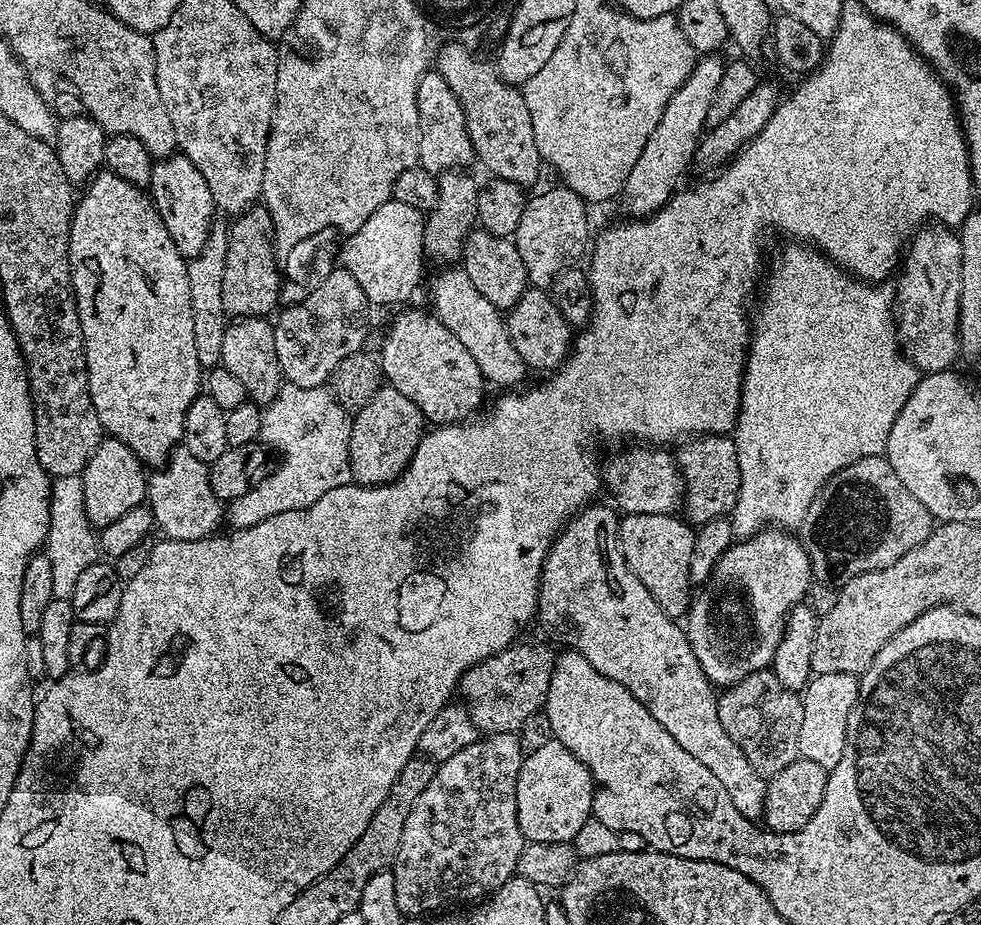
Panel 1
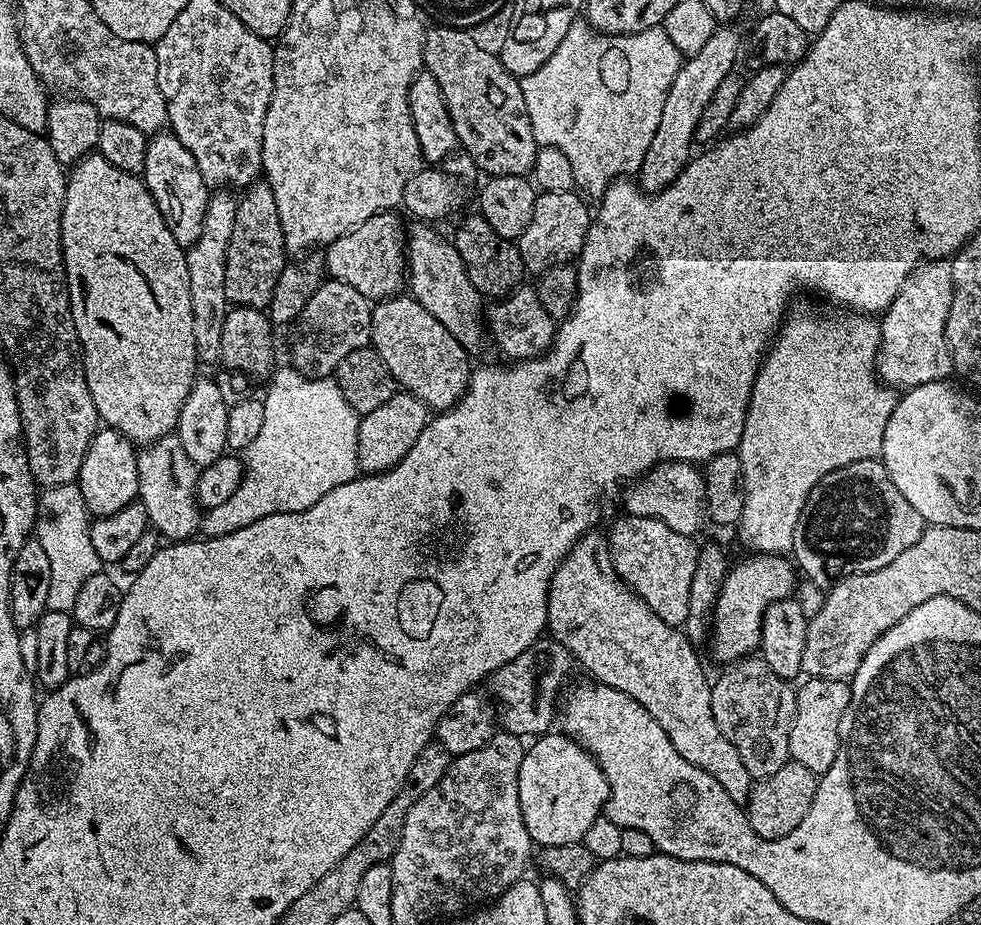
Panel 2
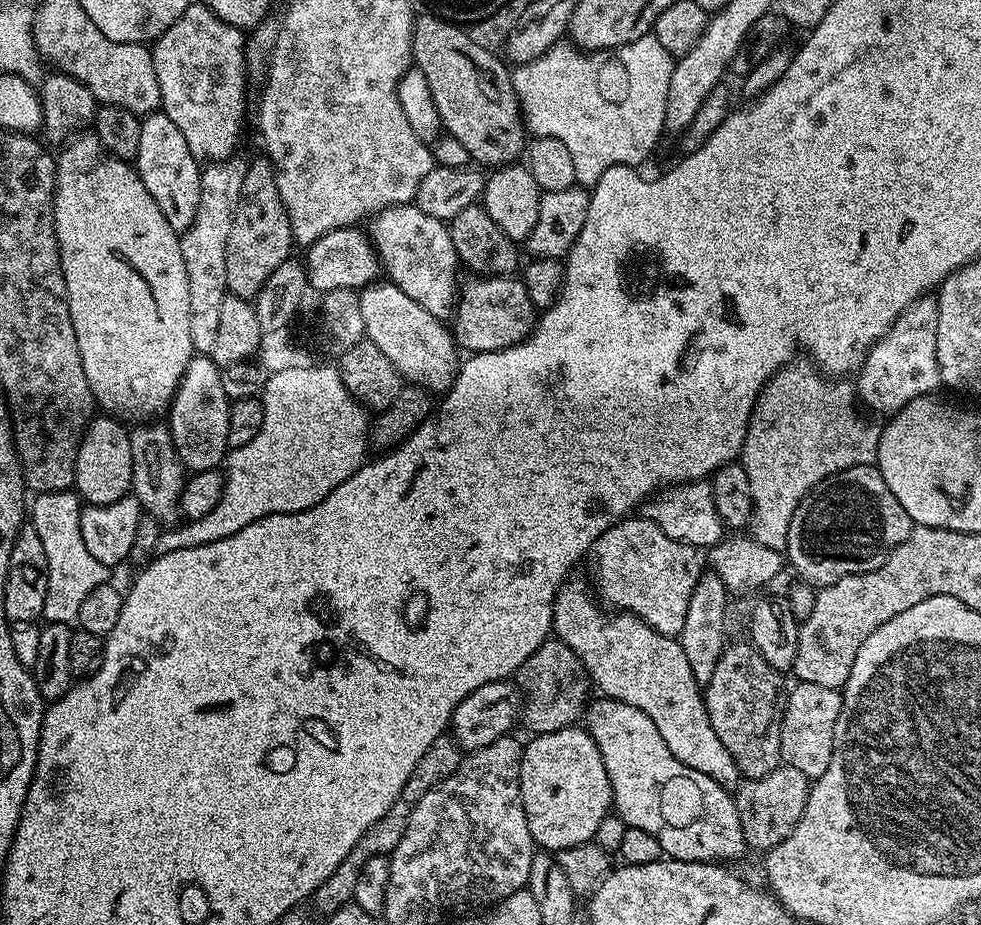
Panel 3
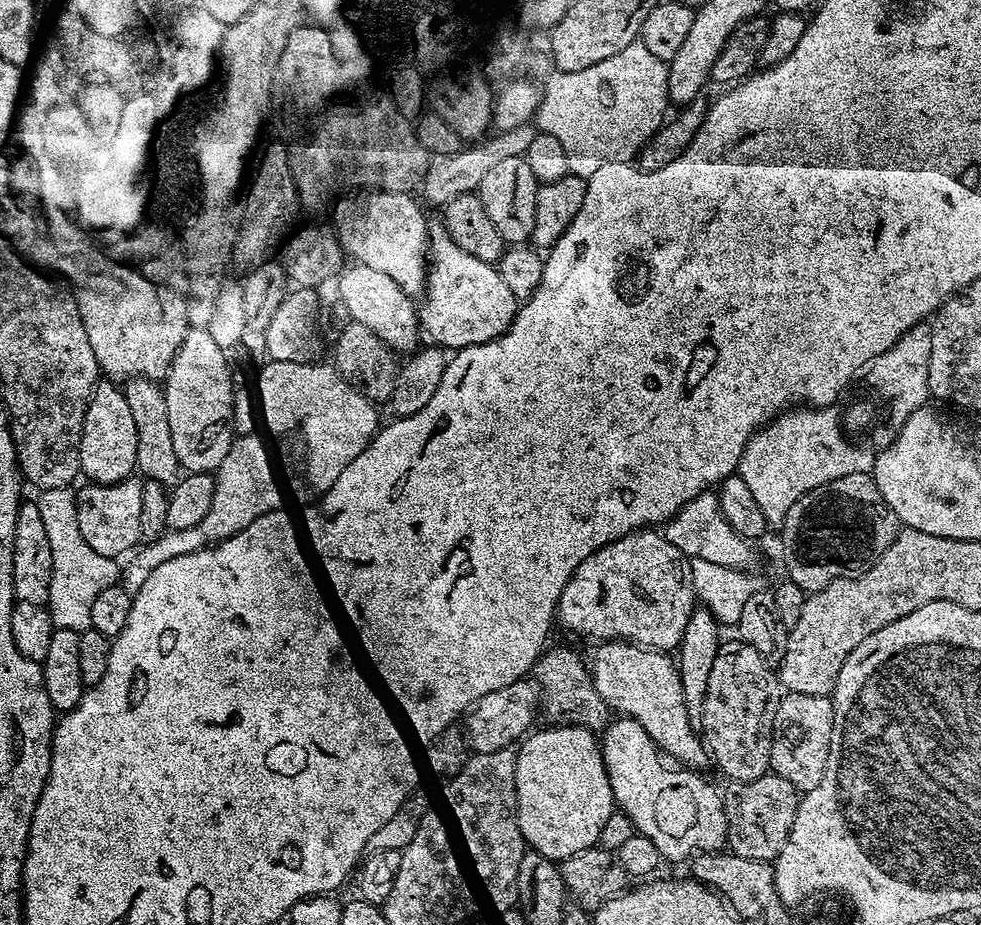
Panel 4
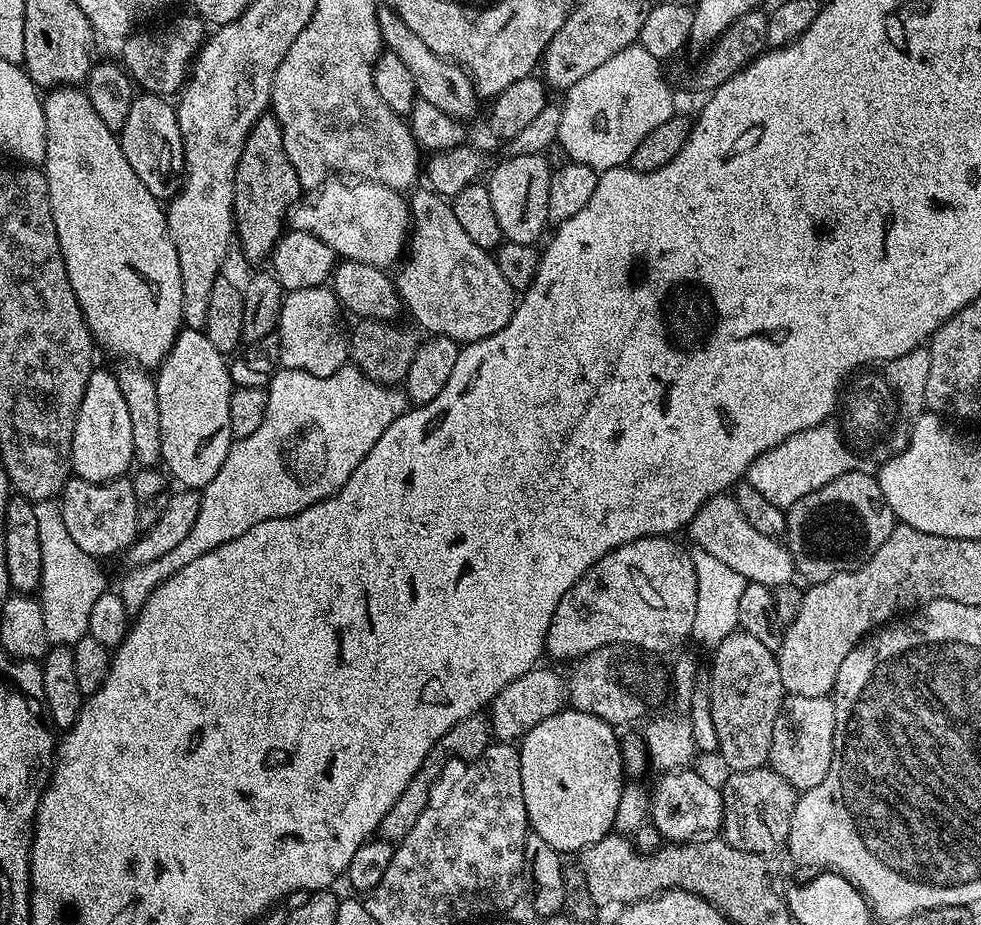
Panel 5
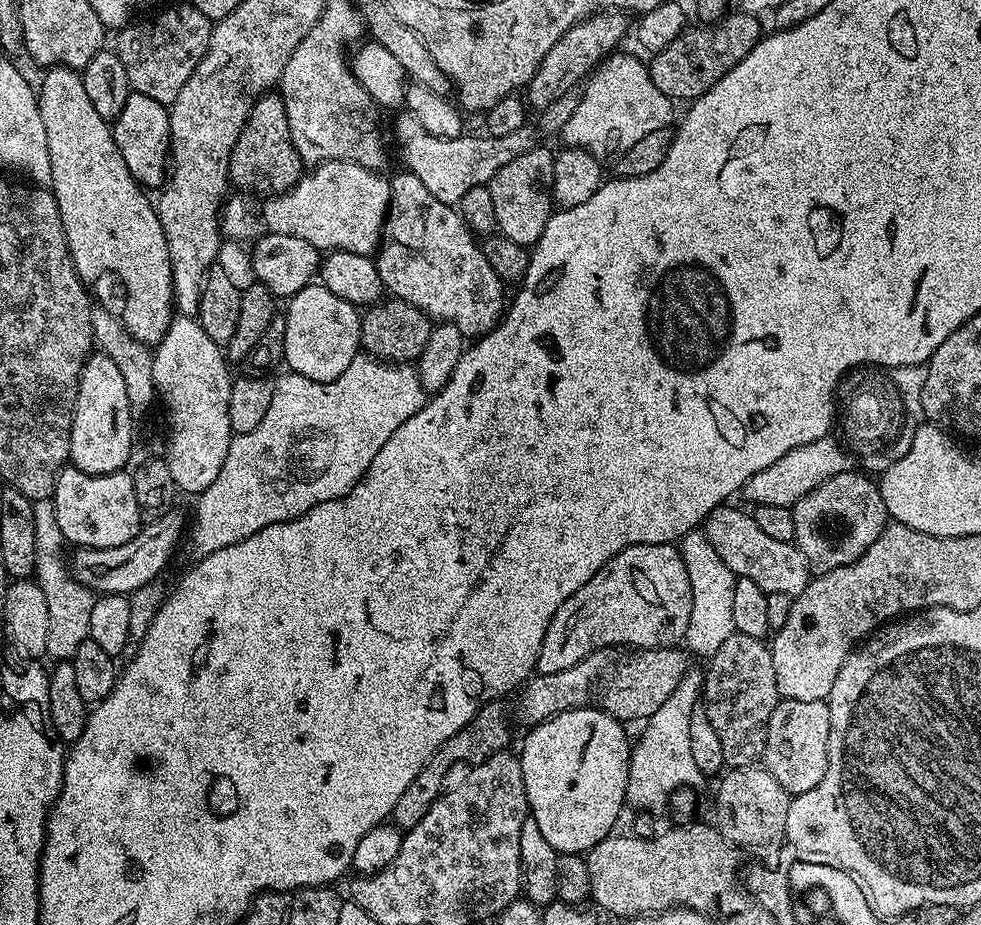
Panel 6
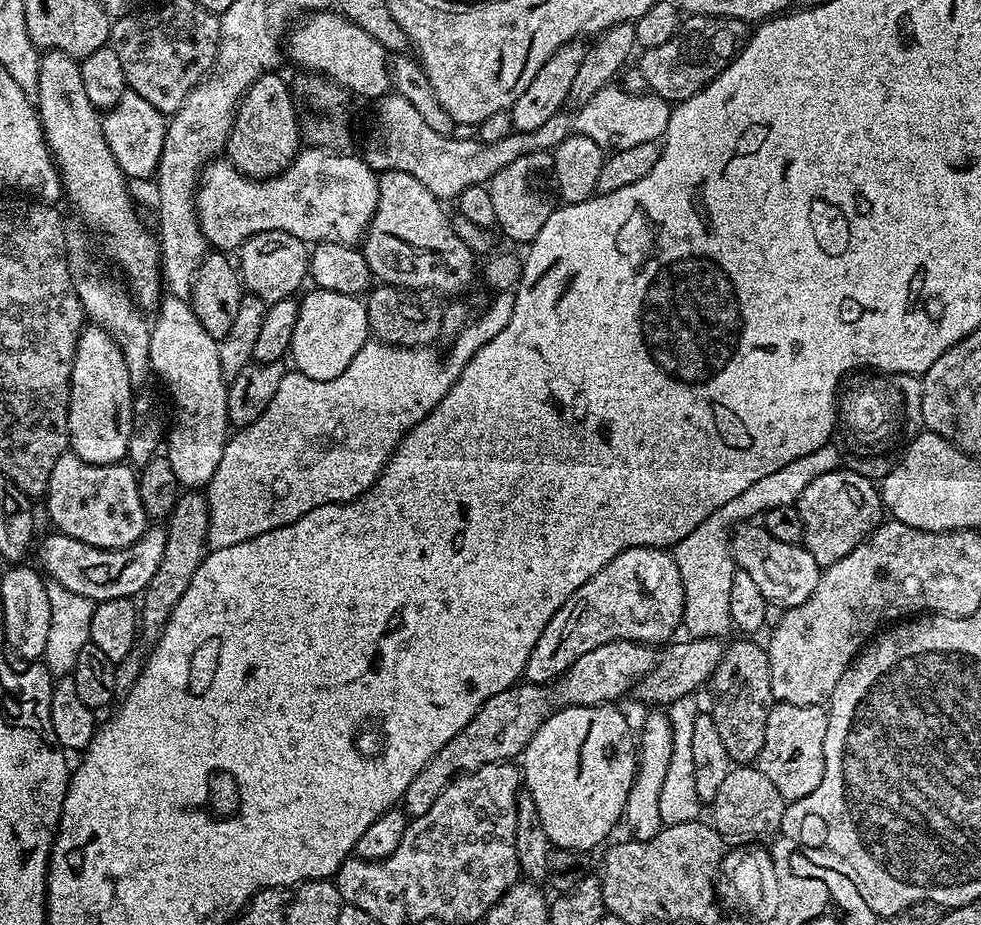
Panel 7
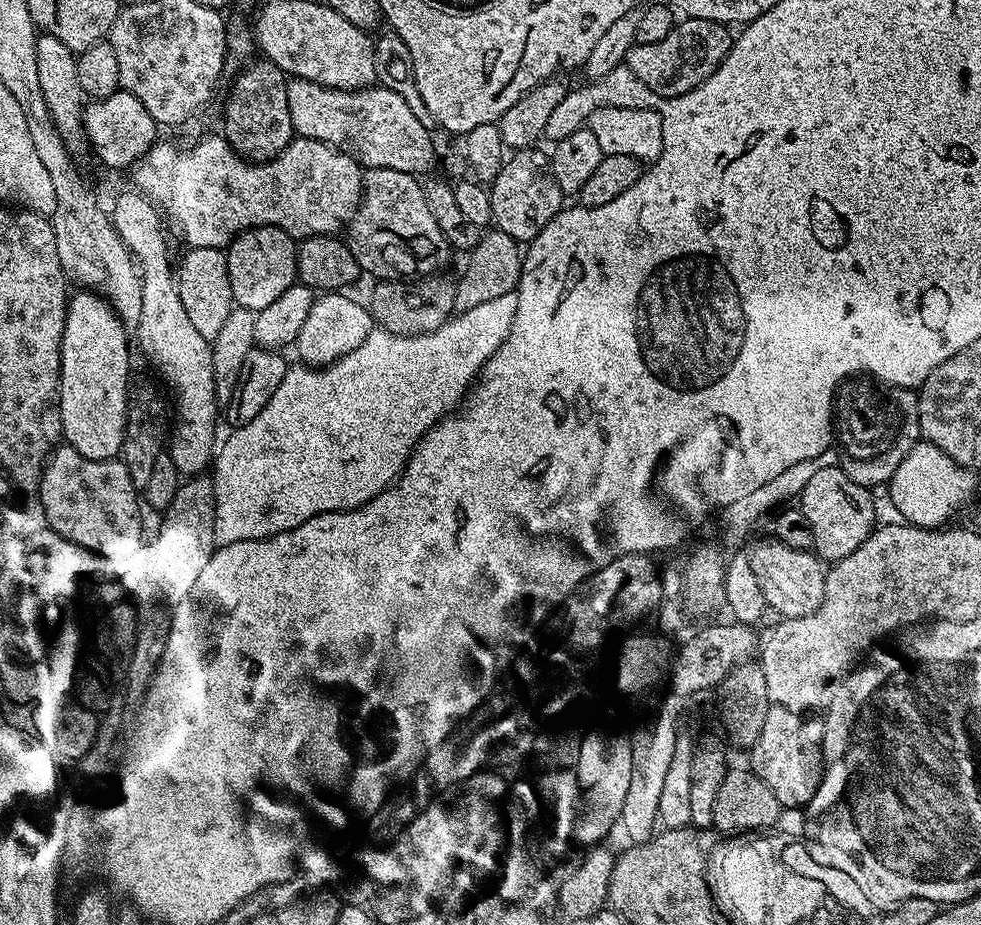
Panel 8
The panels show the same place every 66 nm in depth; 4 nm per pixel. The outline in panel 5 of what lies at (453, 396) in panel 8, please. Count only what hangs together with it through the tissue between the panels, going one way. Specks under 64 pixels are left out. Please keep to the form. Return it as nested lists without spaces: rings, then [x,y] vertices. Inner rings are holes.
[[[351,362],[329,377],[315,377],[281,367],[267,381],[266,391],[268,405],[262,426],[258,426],[254,434],[233,443],[218,474],[214,474],[212,481],[202,489],[198,522],[194,522],[194,530],[182,538],[182,548],[174,546],[174,550],[170,550],[166,564],[172,566],[174,571],[182,570],[182,566],[190,566],[194,558],[202,558],[202,554],[246,534],[246,530],[250,530],[250,526],[258,526],[258,522],[293,516],[314,506],[319,500],[333,496],[348,481],[350,474],[354,474],[358,462],[370,454],[374,442],[382,438],[390,422],[404,415],[410,404],[407,395],[399,387],[372,380]]]

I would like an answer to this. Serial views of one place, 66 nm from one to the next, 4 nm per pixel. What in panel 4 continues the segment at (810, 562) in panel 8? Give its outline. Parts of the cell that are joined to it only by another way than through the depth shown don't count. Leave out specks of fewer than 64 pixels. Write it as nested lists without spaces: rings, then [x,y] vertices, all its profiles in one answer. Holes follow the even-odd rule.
[[[709,490],[698,494],[682,506],[671,520],[663,525],[662,535],[678,550],[682,550],[689,558],[705,559],[706,562],[716,563],[718,568],[748,570],[756,560],[756,552],[751,548],[749,541],[736,532],[727,517],[722,512],[720,497],[715,491]]]

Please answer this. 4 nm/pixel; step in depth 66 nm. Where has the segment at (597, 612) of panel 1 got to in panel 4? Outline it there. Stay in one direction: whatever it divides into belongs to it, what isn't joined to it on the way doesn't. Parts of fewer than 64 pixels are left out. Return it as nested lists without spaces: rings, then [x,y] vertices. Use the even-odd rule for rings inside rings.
[[[621,639],[600,642],[595,647],[596,657],[590,660],[592,680],[611,709],[642,722],[661,752],[667,752],[673,760],[685,766],[700,766],[696,764],[710,760],[697,725],[692,725],[677,661],[671,660],[667,651]]]

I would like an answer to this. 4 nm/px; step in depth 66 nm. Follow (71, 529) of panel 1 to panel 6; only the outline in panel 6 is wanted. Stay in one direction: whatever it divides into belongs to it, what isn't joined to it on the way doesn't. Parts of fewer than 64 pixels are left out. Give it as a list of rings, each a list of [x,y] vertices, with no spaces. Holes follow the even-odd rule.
[[[51,500],[34,503],[34,546],[36,547],[36,570],[34,579],[46,594],[46,610],[50,613],[50,631],[46,634],[46,653],[53,661],[71,660],[74,650],[88,639],[90,610],[94,610],[97,593],[82,586],[72,577],[72,569],[66,563],[66,541],[58,530],[58,518]]]

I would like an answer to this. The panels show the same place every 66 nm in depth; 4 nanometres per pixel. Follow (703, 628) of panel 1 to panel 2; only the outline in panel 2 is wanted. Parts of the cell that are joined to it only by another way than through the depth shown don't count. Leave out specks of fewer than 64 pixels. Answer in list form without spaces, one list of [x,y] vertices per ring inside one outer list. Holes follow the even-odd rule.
[[[756,554],[741,564],[733,563],[728,577],[722,582],[716,604],[710,617],[710,645],[712,656],[727,666],[751,657],[760,647],[762,622],[766,610],[774,602],[789,599],[798,583],[798,572],[787,555]]]

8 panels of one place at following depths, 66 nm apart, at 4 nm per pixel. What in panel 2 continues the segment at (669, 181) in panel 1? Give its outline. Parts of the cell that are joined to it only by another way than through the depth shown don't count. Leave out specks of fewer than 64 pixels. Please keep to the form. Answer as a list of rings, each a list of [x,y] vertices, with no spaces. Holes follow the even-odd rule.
[[[720,26],[710,38],[710,42],[706,42],[706,46],[698,50],[698,54],[687,57],[681,63],[674,82],[670,82],[666,102],[662,102],[662,118],[658,122],[658,130],[654,130],[654,138],[650,138],[646,158],[642,158],[638,183],[643,191],[649,194],[660,192],[669,188],[678,178],[678,174],[682,174],[682,170],[694,155],[698,118],[702,118],[702,110],[706,110],[710,98],[714,98],[714,90],[718,90],[722,78],[733,75],[735,68],[732,67],[739,56],[739,34],[732,26]]]

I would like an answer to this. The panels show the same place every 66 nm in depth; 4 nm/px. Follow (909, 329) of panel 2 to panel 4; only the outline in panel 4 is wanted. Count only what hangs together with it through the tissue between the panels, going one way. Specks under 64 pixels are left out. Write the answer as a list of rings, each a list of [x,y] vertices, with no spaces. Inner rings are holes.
[[[927,323],[915,324],[894,346],[890,346],[888,352],[877,356],[872,373],[869,374],[871,384],[875,384],[881,395],[892,404],[890,409],[889,427],[896,424],[904,424],[914,410],[925,407],[929,403],[928,379],[930,378],[930,338],[931,327]]]

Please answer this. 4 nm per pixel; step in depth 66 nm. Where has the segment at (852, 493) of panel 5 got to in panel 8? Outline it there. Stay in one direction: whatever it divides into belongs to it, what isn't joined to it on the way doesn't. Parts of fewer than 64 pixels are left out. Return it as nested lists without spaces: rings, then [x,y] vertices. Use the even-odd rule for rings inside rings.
[[[837,466],[821,470],[812,475],[798,497],[798,507],[806,514],[806,522],[814,534],[812,548],[821,561],[835,562],[854,554],[862,542],[866,542],[873,528],[877,527],[876,504],[872,501],[873,493],[863,488],[854,478],[844,472],[843,467]]]

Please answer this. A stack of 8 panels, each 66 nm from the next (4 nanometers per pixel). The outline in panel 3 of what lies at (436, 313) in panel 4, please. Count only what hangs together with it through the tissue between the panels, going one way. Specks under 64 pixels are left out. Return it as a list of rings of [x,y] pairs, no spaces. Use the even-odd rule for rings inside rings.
[[[486,276],[483,278],[472,278],[468,285],[461,287],[454,309],[454,339],[461,349],[469,348],[469,353],[477,352],[501,352],[515,344],[523,344],[532,329],[536,327],[538,309],[532,303],[530,294],[526,290],[523,279],[509,278],[506,276]]]

